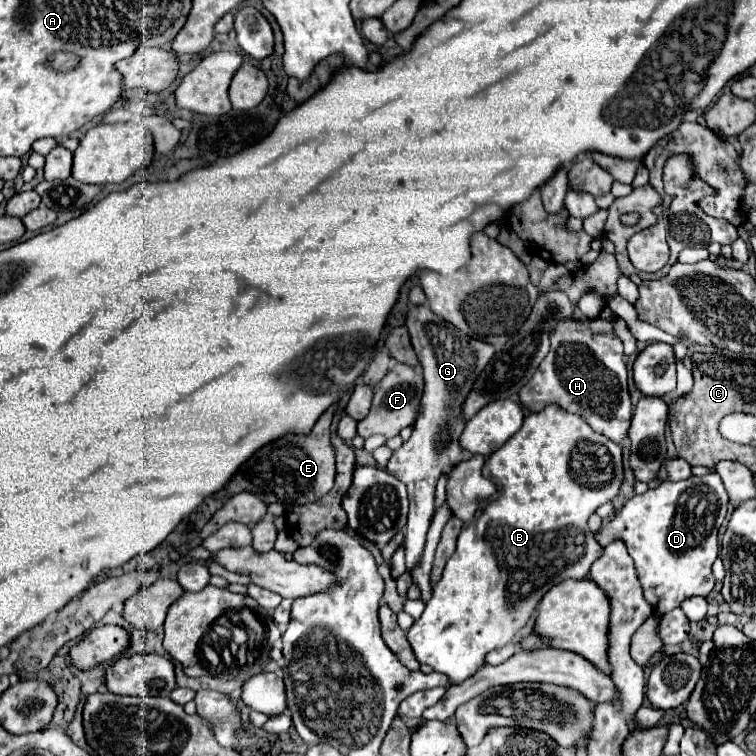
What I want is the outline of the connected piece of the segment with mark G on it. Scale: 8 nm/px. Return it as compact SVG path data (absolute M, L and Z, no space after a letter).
M412 306L406 314L406 328L410 332L414 350L424 370L424 396L420 402L420 414L414 422L412 436L392 454L386 470L396 476L408 488L408 524L406 524L406 566L408 570L420 562L426 532L434 516L434 488L446 466L456 466L468 460L472 454L458 446L458 438L466 420L462 418L462 404L476 382L476 376L492 360L494 346L476 340L462 330L454 328L428 306Z

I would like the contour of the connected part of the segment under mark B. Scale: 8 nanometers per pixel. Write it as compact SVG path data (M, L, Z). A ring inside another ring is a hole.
M546 406L542 412L530 414L522 430L486 460L484 474L498 486L498 494L462 528L456 552L448 560L440 582L434 586L432 600L408 630L408 642L418 662L430 664L434 670L446 674L452 684L462 684L474 676L484 666L488 652L512 642L554 584L566 578L584 578L592 562L602 556L602 546L594 540L586 522L598 506L610 502L620 490L624 478L622 448L594 432L580 416L558 406Z

